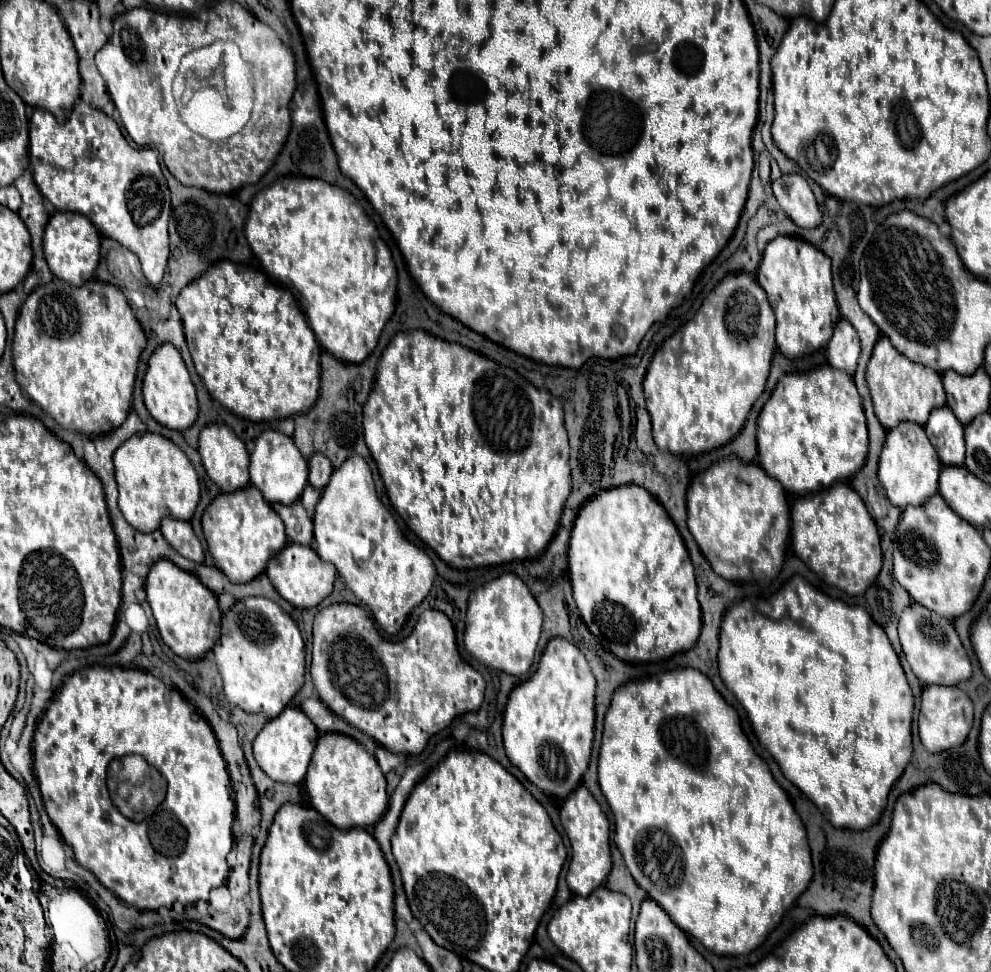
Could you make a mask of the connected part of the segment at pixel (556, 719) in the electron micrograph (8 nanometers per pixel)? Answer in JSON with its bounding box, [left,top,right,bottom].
[504,638,594,798]

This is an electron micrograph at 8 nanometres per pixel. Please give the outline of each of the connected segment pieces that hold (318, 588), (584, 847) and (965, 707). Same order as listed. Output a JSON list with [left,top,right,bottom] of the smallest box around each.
[[266,544,336,608],[560,786,612,896],[918,686,974,752]]

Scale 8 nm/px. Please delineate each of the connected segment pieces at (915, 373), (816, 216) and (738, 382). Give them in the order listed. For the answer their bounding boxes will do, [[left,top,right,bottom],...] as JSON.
[[866,336,946,430],[772,174,822,228],[644,272,776,456]]

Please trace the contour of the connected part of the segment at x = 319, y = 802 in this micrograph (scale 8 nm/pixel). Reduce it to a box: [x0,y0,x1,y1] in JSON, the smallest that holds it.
[304,734,388,830]

